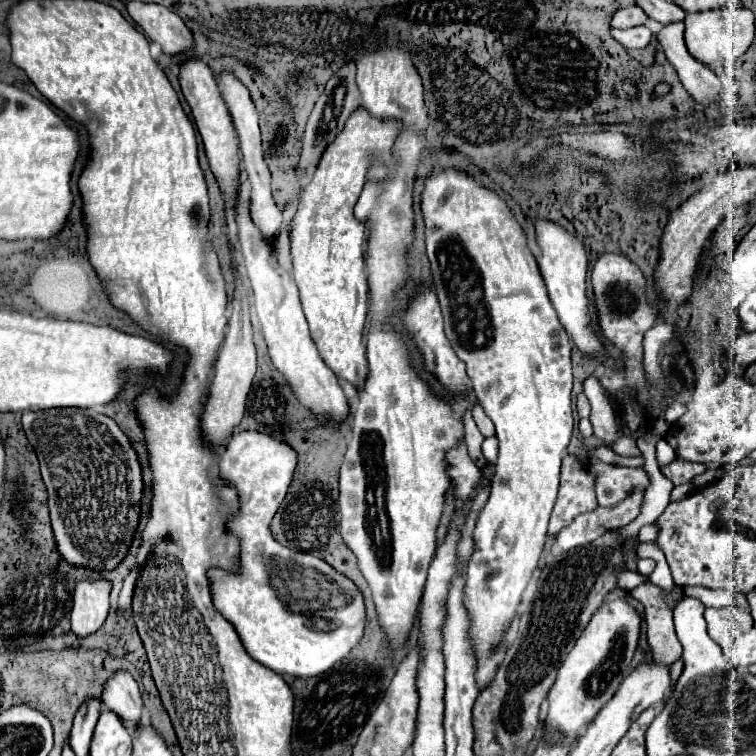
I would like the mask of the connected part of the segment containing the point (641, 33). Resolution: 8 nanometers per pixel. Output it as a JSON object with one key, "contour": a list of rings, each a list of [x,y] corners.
{"contour":[[[634,26],[634,28],[626,28],[626,30],[612,28],[610,34],[612,34],[612,38],[614,38],[616,42],[620,42],[626,50],[644,48],[644,46],[648,46],[650,40],[652,40],[652,32],[650,32],[646,26]]]}

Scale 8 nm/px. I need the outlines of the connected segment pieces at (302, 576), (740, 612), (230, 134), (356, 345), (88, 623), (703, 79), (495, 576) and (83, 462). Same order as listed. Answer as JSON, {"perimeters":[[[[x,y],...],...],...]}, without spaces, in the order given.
{"perimeters":[[[[238,432],[230,438],[226,448],[220,454],[220,470],[226,480],[230,480],[240,494],[240,516],[236,516],[228,530],[242,540],[240,574],[226,574],[222,570],[210,570],[212,596],[216,608],[234,624],[238,630],[248,654],[260,664],[268,666],[278,674],[290,674],[298,678],[312,678],[334,670],[342,664],[350,652],[360,644],[366,628],[366,604],[360,588],[334,570],[326,560],[310,556],[306,552],[296,552],[278,544],[268,530],[272,516],[276,514],[280,502],[284,500],[298,466],[296,450],[270,434],[262,432]]],[[[727,606],[722,608],[706,608],[704,618],[707,622],[707,632],[720,648],[726,661],[741,674],[747,673],[749,666],[738,666],[738,632],[748,632],[753,628],[753,618],[748,608],[742,606]]],[[[188,60],[180,68],[180,86],[182,86],[182,94],[184,94],[186,102],[192,108],[192,116],[196,120],[198,132],[200,132],[204,148],[206,148],[210,170],[214,172],[220,192],[226,200],[226,208],[230,210],[230,208],[234,208],[234,204],[238,204],[242,184],[244,184],[244,170],[240,166],[240,146],[238,146],[238,136],[236,136],[232,118],[230,118],[230,110],[228,110],[226,102],[222,100],[216,78],[212,76],[206,62],[202,62],[202,60]]],[[[358,108],[346,128],[326,148],[312,182],[304,188],[296,214],[292,218],[292,262],[294,280],[300,290],[300,302],[310,324],[310,336],[326,366],[344,382],[362,390],[368,378],[366,346],[362,342],[368,312],[368,284],[362,258],[364,224],[352,214],[362,192],[366,164],[370,156],[390,156],[398,122],[374,120]]],[[[106,578],[76,582],[72,606],[72,632],[76,636],[88,636],[104,624],[110,610],[110,588],[112,582]]],[[[684,22],[664,24],[656,34],[668,62],[676,68],[684,88],[698,100],[710,102],[708,96],[722,96],[722,82],[702,62],[698,62],[684,44]]],[[[440,172],[430,176],[424,184],[422,214],[426,222],[426,254],[432,268],[434,290],[442,306],[446,336],[456,356],[466,364],[476,400],[494,422],[496,436],[500,440],[490,498],[474,528],[474,552],[466,566],[462,598],[470,620],[468,640],[476,660],[474,678],[478,690],[484,690],[496,676],[496,652],[506,644],[506,634],[518,618],[524,590],[538,570],[550,514],[556,504],[562,452],[566,450],[574,428],[570,402],[572,348],[570,338],[558,322],[556,310],[546,294],[538,262],[526,246],[526,236],[502,198],[464,174]]],[[[52,408],[42,412],[24,412],[22,428],[40,460],[42,480],[50,496],[48,506],[58,552],[62,552],[62,558],[74,566],[112,570],[126,556],[126,550],[132,542],[132,534],[140,518],[140,464],[128,438],[112,418],[82,408]]]]}

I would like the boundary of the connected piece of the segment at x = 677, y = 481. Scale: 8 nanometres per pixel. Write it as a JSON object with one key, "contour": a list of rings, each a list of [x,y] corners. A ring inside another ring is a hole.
{"contour":[[[672,462],[672,464],[666,464],[666,466],[660,466],[662,474],[674,484],[674,486],[680,486],[687,483],[704,472],[704,466],[702,463],[694,462]]]}

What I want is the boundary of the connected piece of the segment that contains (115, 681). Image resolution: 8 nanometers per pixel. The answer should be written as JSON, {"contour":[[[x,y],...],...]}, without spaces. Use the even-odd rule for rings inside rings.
{"contour":[[[116,670],[102,688],[102,702],[108,710],[116,712],[124,724],[134,728],[140,724],[142,718],[142,694],[132,678],[130,672],[126,670]]]}

